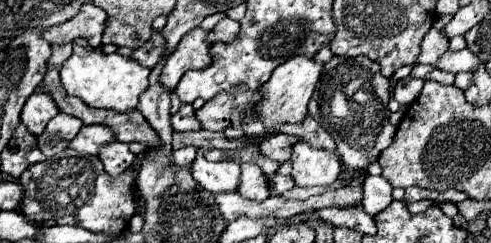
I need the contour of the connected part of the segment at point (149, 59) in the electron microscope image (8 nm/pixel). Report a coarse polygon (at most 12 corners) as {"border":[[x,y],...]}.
{"border":[[151,34],[145,46],[133,52],[133,58],[153,68],[165,52],[165,38]]}

